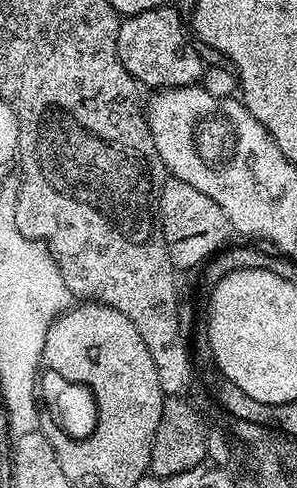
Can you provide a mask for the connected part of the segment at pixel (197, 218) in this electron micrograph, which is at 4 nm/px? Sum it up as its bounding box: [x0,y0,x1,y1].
[158,177,232,268]

